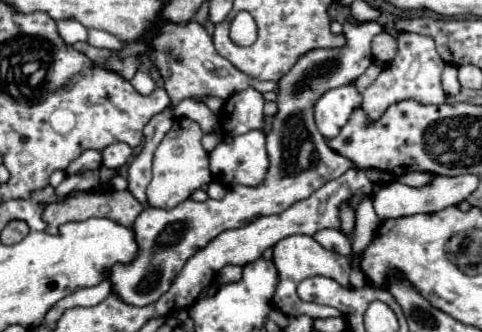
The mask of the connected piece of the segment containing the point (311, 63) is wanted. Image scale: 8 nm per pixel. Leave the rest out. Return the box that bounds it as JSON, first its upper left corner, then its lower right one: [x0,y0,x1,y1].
[111,22,383,306]

